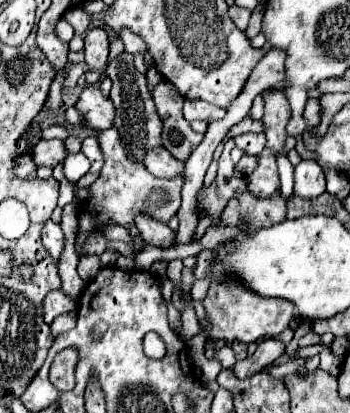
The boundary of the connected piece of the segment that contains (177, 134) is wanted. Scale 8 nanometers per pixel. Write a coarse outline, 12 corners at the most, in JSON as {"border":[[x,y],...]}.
{"border":[[167,81],[153,89],[163,147],[179,161],[203,141],[183,117],[183,95]]}

